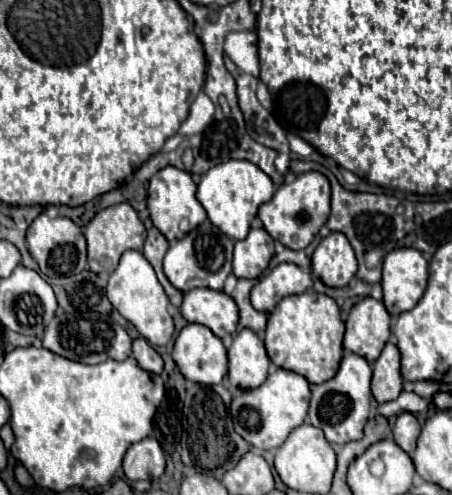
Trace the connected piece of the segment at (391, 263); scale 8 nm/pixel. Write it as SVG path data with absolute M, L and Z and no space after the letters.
M400 247L384 257L382 287L384 305L390 315L412 309L426 291L428 261L418 249Z

